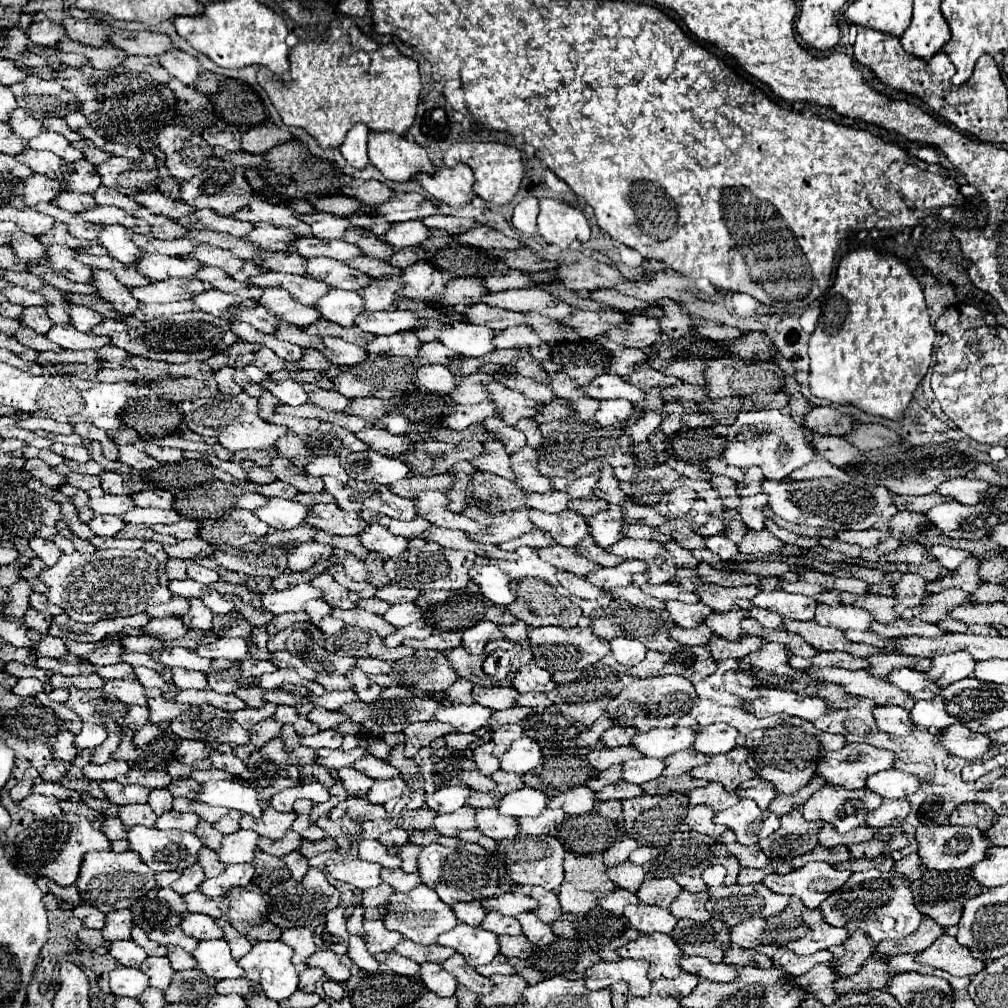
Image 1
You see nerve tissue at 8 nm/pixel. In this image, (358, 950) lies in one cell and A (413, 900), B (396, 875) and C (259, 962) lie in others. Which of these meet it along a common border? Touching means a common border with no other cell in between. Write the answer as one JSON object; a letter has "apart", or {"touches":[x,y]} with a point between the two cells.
{"A":"apart","B":"apart","C":"apart"}

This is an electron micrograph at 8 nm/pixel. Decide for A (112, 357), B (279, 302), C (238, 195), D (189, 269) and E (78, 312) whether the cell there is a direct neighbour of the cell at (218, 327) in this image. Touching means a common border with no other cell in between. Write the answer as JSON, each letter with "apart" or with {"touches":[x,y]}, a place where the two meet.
{"A":{"touches":[121,347]},"B":"apart","C":"apart","D":"apart","E":{"touches":[96,325]}}

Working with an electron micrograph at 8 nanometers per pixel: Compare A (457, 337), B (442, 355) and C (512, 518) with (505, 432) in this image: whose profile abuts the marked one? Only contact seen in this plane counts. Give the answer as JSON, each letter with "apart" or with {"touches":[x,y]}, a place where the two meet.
{"A":"apart","B":"apart","C":"apart"}

